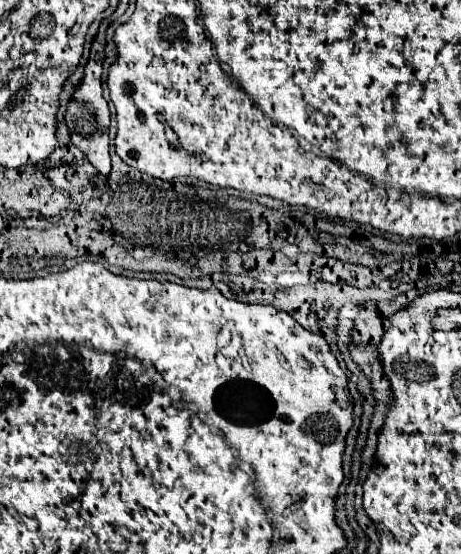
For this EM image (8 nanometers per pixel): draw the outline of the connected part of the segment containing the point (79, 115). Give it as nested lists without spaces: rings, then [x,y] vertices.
[[[91,58],[85,66],[85,78],[77,92],[73,94],[73,100],[69,102],[69,108],[65,112],[65,122],[71,130],[71,142],[83,150],[89,158],[89,162],[97,168],[99,174],[111,172],[111,160],[109,160],[109,106],[103,98],[101,90],[101,66]]]

